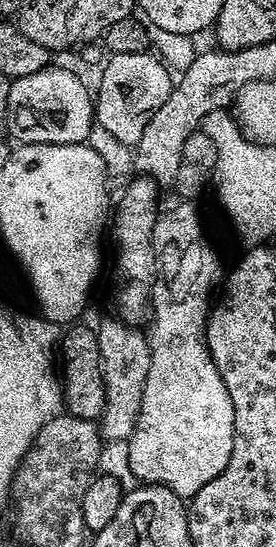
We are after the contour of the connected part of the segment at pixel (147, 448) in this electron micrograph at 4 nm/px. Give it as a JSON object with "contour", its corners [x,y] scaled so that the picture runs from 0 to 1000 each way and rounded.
{"contour":[[[659,369],[576,389],[558,411],[558,459],[565,505],[536,547],[551,574],[558,567],[558,647],[540,649],[543,671],[529,682],[529,704],[514,709],[514,740],[496,751],[486,792],[464,808],[471,859],[500,872],[504,883],[591,881],[652,907],[699,907],[739,892],[739,885],[812,863],[848,817],[855,735],[833,729],[837,707],[746,629],[746,590],[768,572],[761,536],[786,516],[793,521],[804,479],[732,422],[714,380],[688,369]]]}

